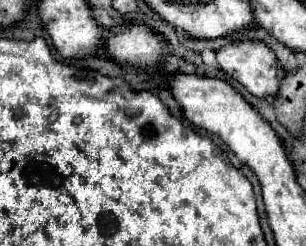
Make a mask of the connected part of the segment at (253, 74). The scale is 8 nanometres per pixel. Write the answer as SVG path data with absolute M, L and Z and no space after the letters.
M235 41L225 45L223 49L217 51L217 63L221 65L221 69L237 79L251 95L255 97L265 97L269 101L277 99L279 95L279 79L281 79L281 69L279 63L275 59L275 53L263 43L263 41Z

